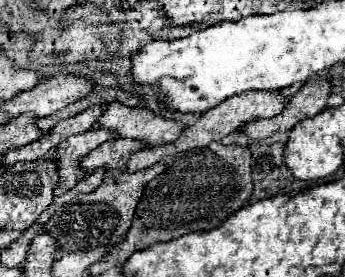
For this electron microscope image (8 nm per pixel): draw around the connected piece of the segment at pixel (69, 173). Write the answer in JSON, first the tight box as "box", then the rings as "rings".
{"box":[54,129,114,193],"rings":[[[92,129],[88,133],[80,133],[74,137],[68,137],[54,149],[54,161],[58,165],[58,185],[56,193],[62,193],[64,189],[72,189],[80,179],[84,179],[84,173],[78,169],[80,159],[88,155],[92,149],[96,149],[100,143],[112,139],[114,133],[108,133],[104,129]]]}

